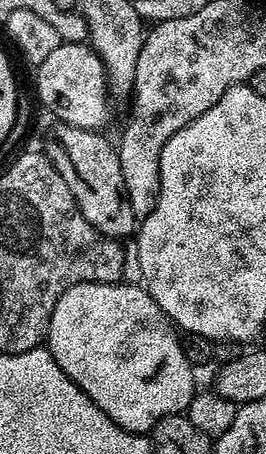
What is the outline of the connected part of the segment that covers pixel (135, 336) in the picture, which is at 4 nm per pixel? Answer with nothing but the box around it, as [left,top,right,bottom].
[46,281,198,433]

